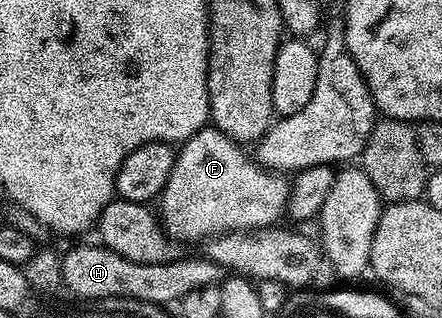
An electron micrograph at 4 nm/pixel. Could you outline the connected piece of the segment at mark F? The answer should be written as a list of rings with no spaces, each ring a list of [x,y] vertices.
[[[214,126],[198,130],[198,134],[179,145],[174,170],[170,170],[170,178],[158,197],[158,215],[173,240],[203,242],[210,236],[220,236],[224,232],[250,232],[258,228],[271,228],[285,219],[289,181],[280,172],[269,171],[244,152],[247,151],[241,145]]]

